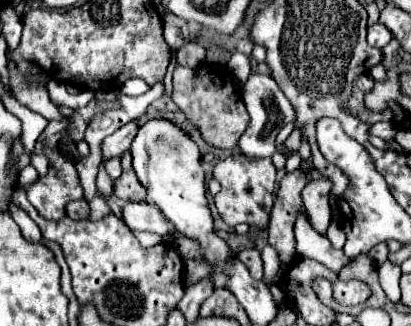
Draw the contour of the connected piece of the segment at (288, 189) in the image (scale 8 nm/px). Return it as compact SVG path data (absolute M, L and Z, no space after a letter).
M302 169L294 173L286 173L286 177L280 181L278 197L274 203L274 209L270 213L270 223L268 223L268 243L280 253L280 259L284 263L292 261L292 255L296 253L294 245L294 221L302 207L302 197L300 191L306 185L306 175Z

